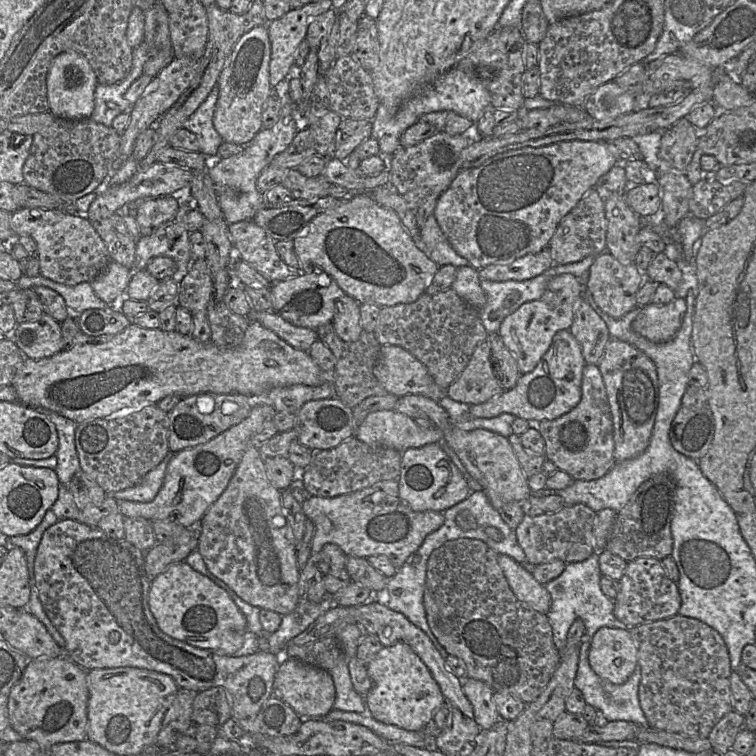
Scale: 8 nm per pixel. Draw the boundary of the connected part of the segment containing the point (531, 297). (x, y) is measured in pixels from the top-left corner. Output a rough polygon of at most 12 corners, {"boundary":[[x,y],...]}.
{"boundary":[[596,256],[553,264],[528,280],[481,280],[479,312],[488,334],[522,304],[540,299],[561,274],[579,278]]}

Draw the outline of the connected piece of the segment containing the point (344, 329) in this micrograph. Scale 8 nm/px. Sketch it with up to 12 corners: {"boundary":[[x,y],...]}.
{"boundary":[[345,294],[335,303],[332,324],[342,341],[363,331],[360,304]]}

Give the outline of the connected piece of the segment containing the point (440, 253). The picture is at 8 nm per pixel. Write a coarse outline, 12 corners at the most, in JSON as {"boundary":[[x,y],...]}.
{"boundary":[[434,214],[422,227],[423,251],[439,267],[470,264],[451,246]]}

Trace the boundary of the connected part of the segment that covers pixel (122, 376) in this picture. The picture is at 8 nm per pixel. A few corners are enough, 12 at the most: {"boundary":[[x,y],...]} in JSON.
{"boundary":[[252,321],[221,349],[133,323],[25,358],[18,402],[78,424],[173,394],[333,382]]}

